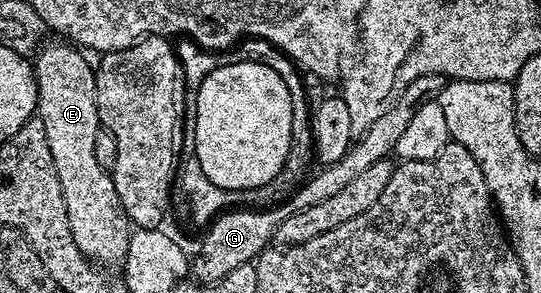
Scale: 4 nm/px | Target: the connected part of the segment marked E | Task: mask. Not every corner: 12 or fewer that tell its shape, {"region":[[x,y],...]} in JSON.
{"region":[[62,39],[32,61],[68,227],[118,267],[132,226],[96,159],[95,66]]}

